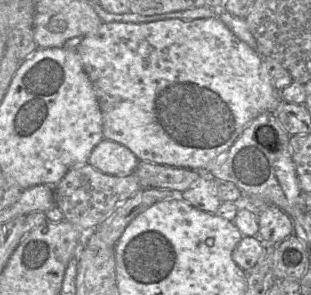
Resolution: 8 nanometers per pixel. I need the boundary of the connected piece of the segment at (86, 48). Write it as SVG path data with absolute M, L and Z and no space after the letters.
M219 17L195 20L167 19L149 23L103 22L98 31L85 36L77 52L83 67L94 87L103 118L105 139L124 145L139 159L160 165L206 171L207 166L219 159L230 149L245 127L264 112L276 113L284 102L280 91L273 88L264 68L264 58L240 40Z

